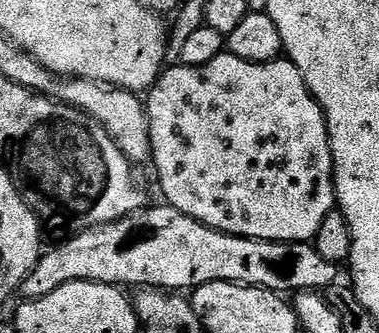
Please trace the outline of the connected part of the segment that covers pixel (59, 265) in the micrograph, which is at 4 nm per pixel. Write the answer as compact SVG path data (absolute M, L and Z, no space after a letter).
M168 204L146 205L123 216L118 222L108 222L90 230L74 233L73 238L58 244L54 250L46 249L35 268L25 277L23 294L26 299L42 298L55 288L72 282L102 282L108 286L130 288L156 288L166 292L192 292L198 286L212 282L238 282L241 286L262 286L282 296L294 292L323 292L338 281L338 263L325 260L313 242L276 242L255 240L212 230L199 220L179 212Z

